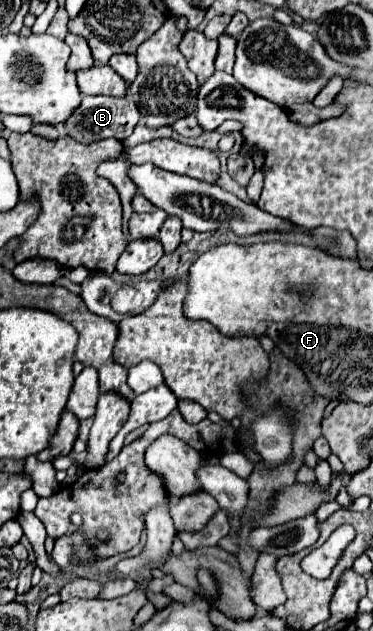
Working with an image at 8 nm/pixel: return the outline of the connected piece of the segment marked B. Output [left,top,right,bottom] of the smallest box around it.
[65,96,139,144]

